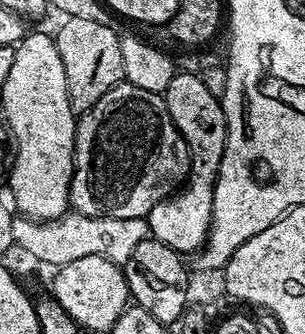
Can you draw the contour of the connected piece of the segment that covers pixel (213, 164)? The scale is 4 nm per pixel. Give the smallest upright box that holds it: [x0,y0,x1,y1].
[148,70,228,253]

